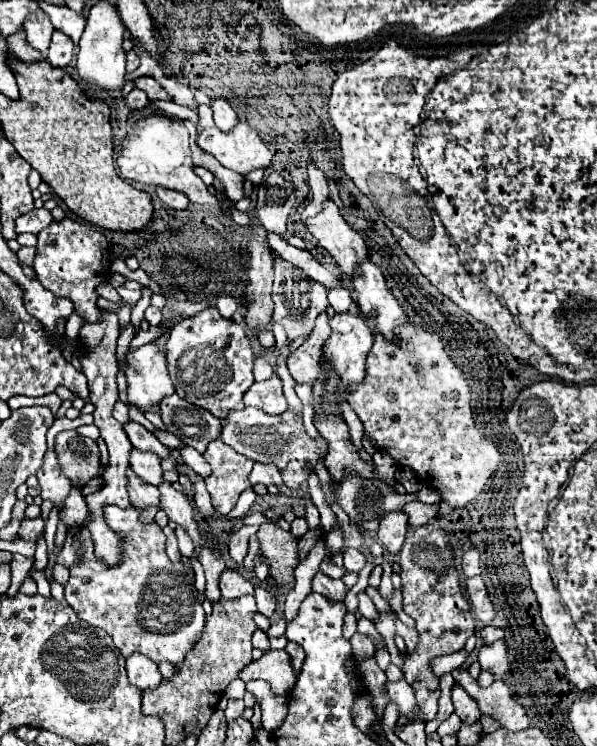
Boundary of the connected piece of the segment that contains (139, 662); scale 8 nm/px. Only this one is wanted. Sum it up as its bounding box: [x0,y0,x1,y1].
[126,654,162,690]

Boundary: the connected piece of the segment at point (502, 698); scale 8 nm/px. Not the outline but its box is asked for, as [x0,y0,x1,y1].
[452,668,530,730]

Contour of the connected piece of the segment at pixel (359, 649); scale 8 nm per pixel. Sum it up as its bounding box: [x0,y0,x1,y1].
[350,632,376,660]

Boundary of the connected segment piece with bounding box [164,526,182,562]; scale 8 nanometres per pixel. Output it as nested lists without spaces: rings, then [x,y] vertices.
[[[164,528],[164,534],[166,534],[166,552],[168,552],[168,558],[172,560],[172,562],[178,562],[180,558],[182,558],[182,554],[180,554],[180,550],[178,550],[178,544],[176,544],[176,534],[174,534],[174,530],[172,528]]]

